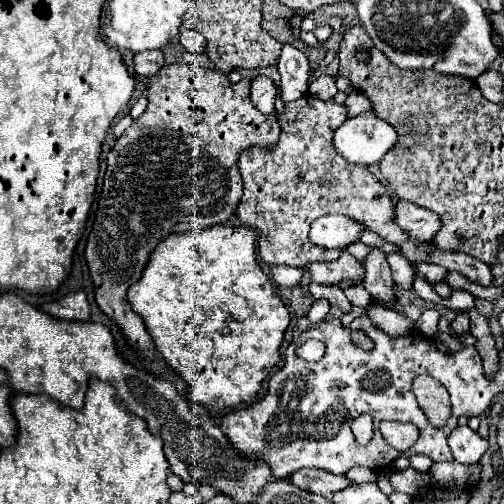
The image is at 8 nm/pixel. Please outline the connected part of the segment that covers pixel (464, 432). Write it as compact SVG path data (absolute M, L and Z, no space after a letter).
M468 425L466 427L456 427L450 437L448 437L448 445L452 449L452 455L458 463L464 465L472 465L478 463L480 457L486 453L488 449L488 441L482 439L476 431L472 431Z

